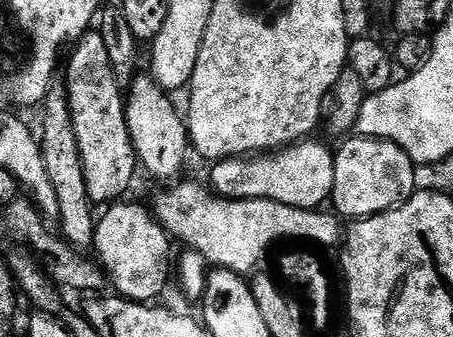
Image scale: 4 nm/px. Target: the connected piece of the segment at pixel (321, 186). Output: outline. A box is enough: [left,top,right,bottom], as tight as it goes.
[210,139,334,209]

